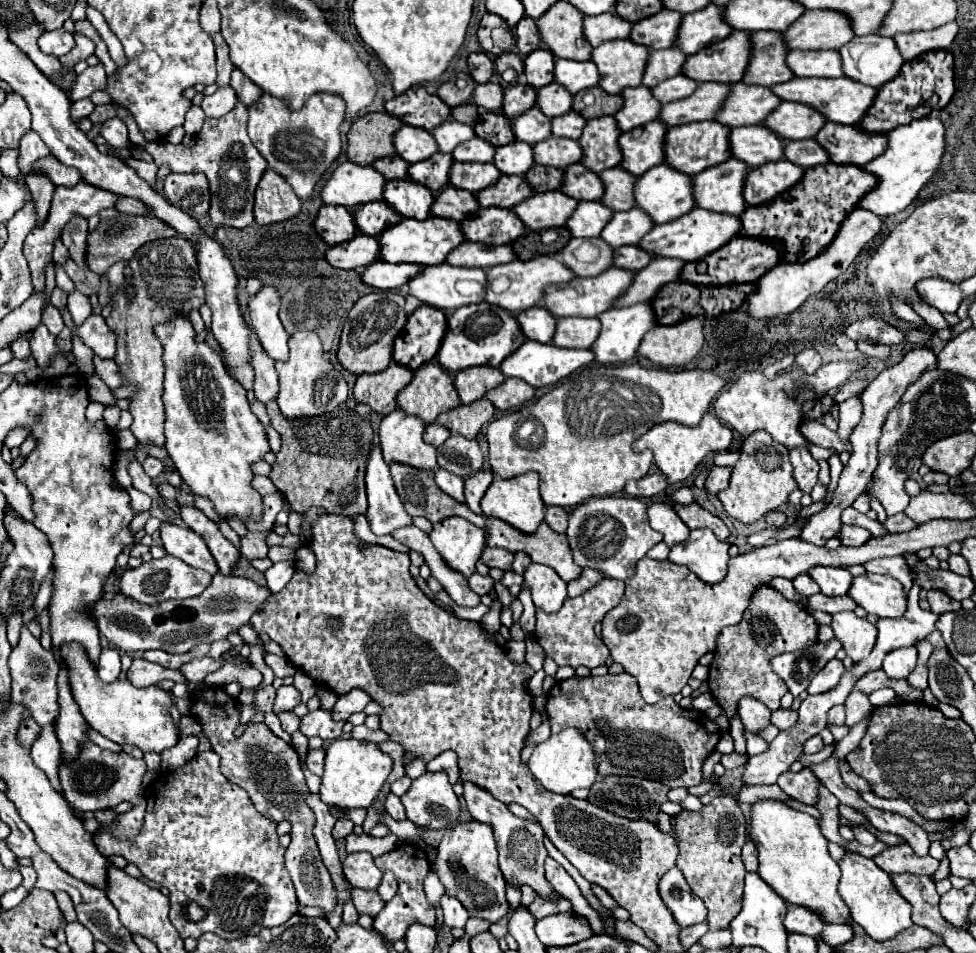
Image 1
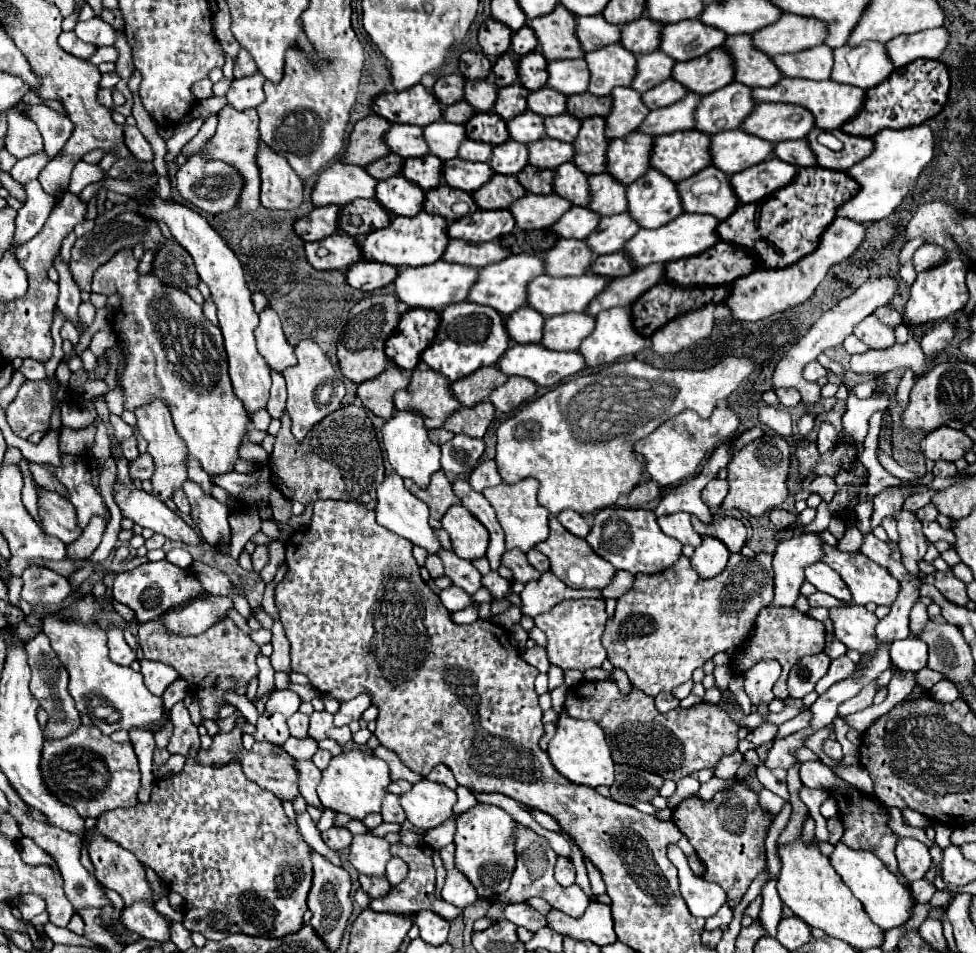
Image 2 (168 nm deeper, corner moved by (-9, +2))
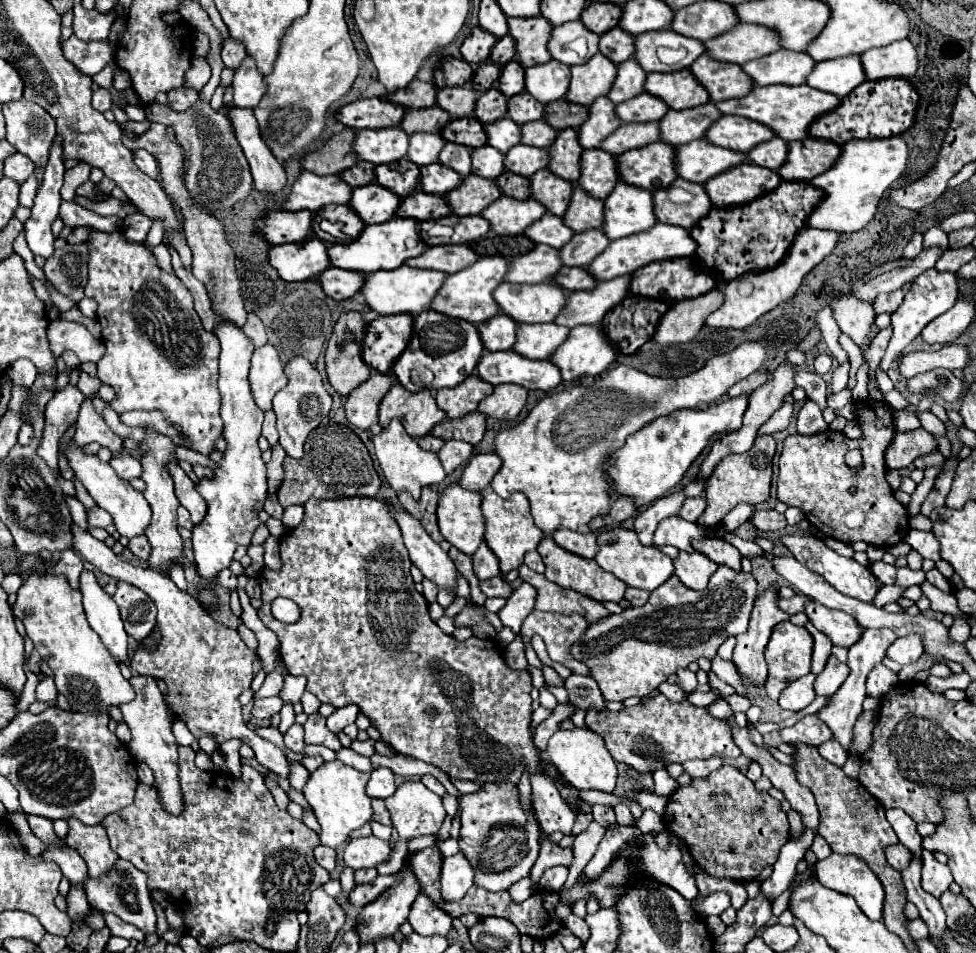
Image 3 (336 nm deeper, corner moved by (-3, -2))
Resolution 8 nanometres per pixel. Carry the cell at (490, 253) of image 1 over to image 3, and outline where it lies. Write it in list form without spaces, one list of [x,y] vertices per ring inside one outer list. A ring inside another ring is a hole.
[[[439,245],[427,247],[423,255],[405,261],[409,267],[435,269],[443,273],[455,273],[467,265],[473,265],[477,255],[467,245]]]

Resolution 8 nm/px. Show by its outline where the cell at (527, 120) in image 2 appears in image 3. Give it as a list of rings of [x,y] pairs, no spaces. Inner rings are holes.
[[[509,117],[487,123],[483,129],[487,135],[487,145],[495,147],[501,153],[507,153],[513,145],[519,143],[519,127]]]

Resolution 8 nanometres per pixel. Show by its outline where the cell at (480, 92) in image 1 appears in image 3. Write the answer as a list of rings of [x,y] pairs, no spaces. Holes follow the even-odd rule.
[[[445,87],[437,91],[437,107],[447,111],[453,119],[471,117],[475,109],[475,91],[471,87]]]

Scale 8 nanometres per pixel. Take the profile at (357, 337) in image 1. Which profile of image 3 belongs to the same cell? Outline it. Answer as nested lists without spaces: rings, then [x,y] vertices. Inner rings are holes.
[[[349,311],[343,313],[339,317],[339,321],[333,327],[333,335],[327,343],[327,351],[325,351],[325,365],[327,365],[327,379],[331,383],[331,387],[339,393],[339,395],[349,395],[355,387],[359,387],[363,381],[367,381],[367,377],[371,377],[371,367],[361,359],[361,343],[363,343],[363,329],[367,327],[367,323],[363,321],[361,313]]]

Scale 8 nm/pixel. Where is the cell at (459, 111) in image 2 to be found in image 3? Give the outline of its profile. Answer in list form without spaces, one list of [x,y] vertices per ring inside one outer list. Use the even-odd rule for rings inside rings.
[[[427,107],[427,109],[417,109],[417,111],[405,111],[399,127],[407,133],[437,133],[443,125],[447,125],[451,121],[451,117],[439,109],[439,107]]]

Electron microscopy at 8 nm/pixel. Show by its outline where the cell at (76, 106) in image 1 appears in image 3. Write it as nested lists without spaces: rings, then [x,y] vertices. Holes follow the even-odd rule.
[[[97,89],[93,93],[93,107],[101,113],[109,111],[111,109],[111,93],[107,89]]]

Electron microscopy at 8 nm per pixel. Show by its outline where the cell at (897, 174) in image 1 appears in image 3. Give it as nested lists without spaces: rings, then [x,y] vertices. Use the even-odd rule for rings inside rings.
[[[901,137],[847,141],[841,145],[839,159],[831,169],[817,175],[809,183],[823,191],[823,199],[815,205],[805,225],[813,229],[827,229],[837,233],[853,233],[863,229],[875,215],[877,205],[891,183],[901,177],[907,165],[907,145]]]

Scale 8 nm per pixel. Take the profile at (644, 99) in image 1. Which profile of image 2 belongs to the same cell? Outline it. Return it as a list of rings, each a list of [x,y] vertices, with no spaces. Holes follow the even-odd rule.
[[[617,87],[611,97],[613,111],[607,115],[607,137],[617,139],[635,131],[649,115],[649,107],[643,103],[641,93],[633,87]]]

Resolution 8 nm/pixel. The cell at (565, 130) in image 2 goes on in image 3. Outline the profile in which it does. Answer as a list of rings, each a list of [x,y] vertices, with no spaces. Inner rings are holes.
[[[543,119],[521,125],[521,143],[523,145],[545,149],[551,145],[551,141],[555,141],[555,137],[557,137],[555,129],[547,129],[547,125],[543,125]]]

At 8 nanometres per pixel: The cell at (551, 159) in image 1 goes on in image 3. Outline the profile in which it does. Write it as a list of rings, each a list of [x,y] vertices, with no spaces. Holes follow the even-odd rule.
[[[521,143],[505,153],[505,169],[523,177],[531,177],[535,171],[545,169],[547,161],[549,161],[547,149],[535,149]]]

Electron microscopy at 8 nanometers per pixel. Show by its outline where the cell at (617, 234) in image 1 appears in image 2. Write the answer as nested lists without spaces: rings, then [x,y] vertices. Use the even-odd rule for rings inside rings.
[[[629,213],[603,217],[601,225],[597,227],[597,233],[593,233],[593,237],[589,237],[587,243],[595,249],[597,255],[605,255],[605,253],[613,253],[613,251],[617,253],[617,251],[623,251],[625,243],[639,229],[641,227],[637,225],[637,221],[633,221],[633,217],[629,217]]]

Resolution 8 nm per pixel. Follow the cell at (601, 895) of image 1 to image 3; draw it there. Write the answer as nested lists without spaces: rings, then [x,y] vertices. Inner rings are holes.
[[[547,835],[543,841],[541,841],[541,851],[539,851],[539,859],[537,863],[533,865],[531,869],[531,877],[533,881],[537,883],[539,877],[543,875],[543,871],[547,867],[553,867],[553,865],[559,865],[559,857],[573,857],[571,849],[561,849],[557,843],[551,841],[551,837]]]

